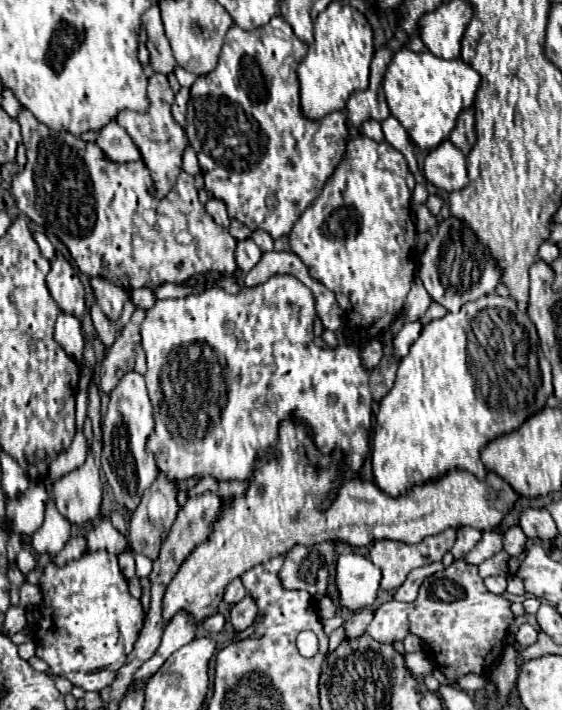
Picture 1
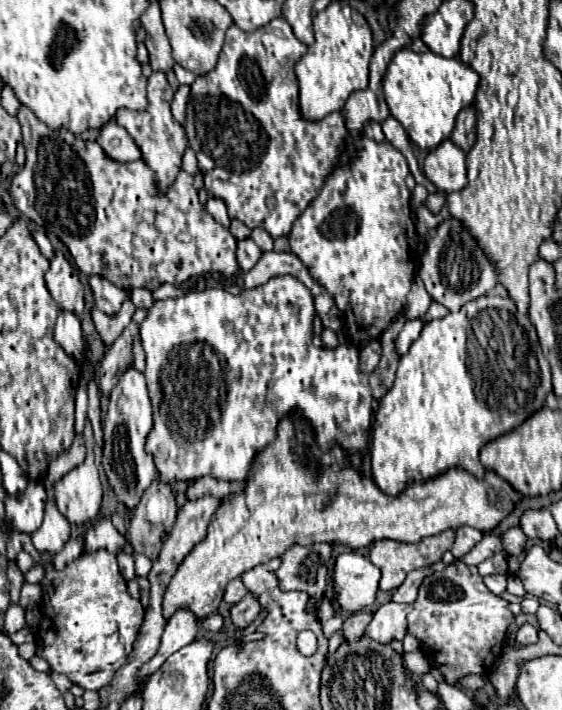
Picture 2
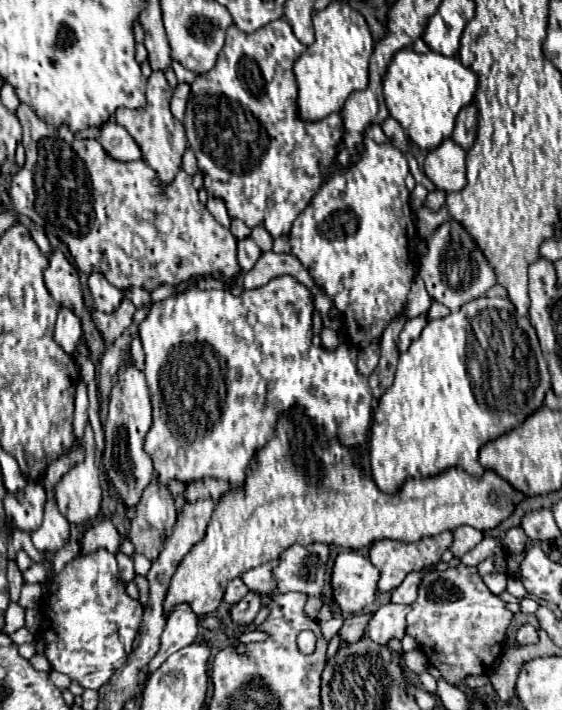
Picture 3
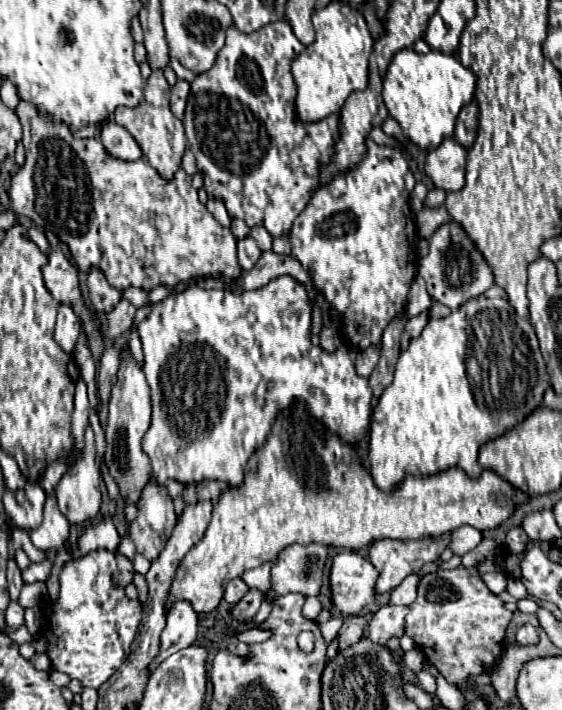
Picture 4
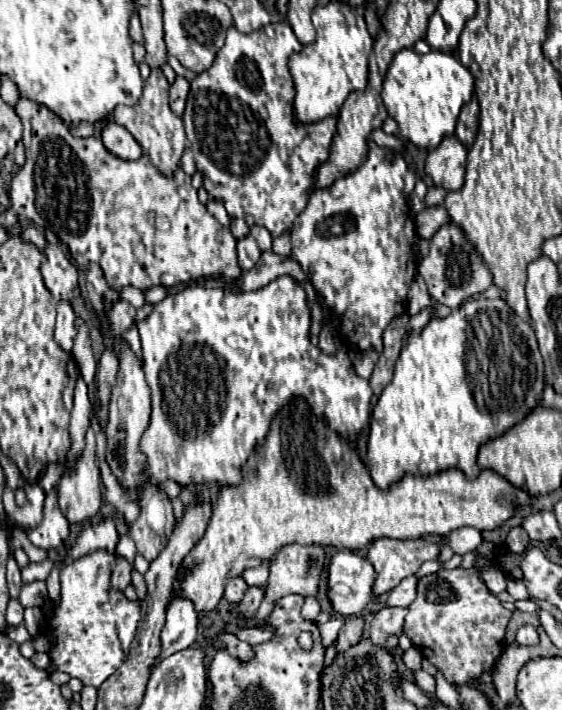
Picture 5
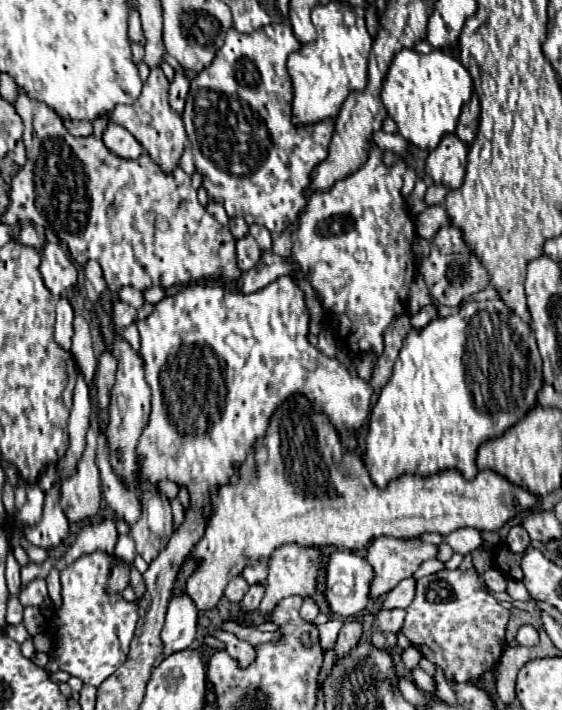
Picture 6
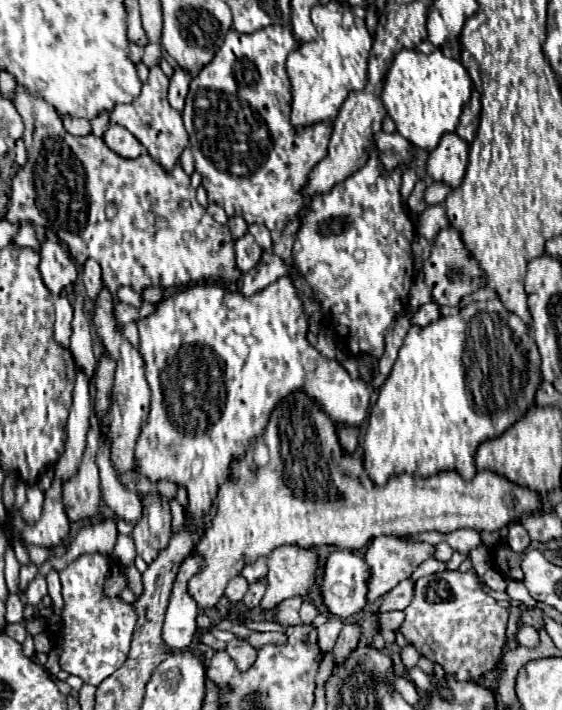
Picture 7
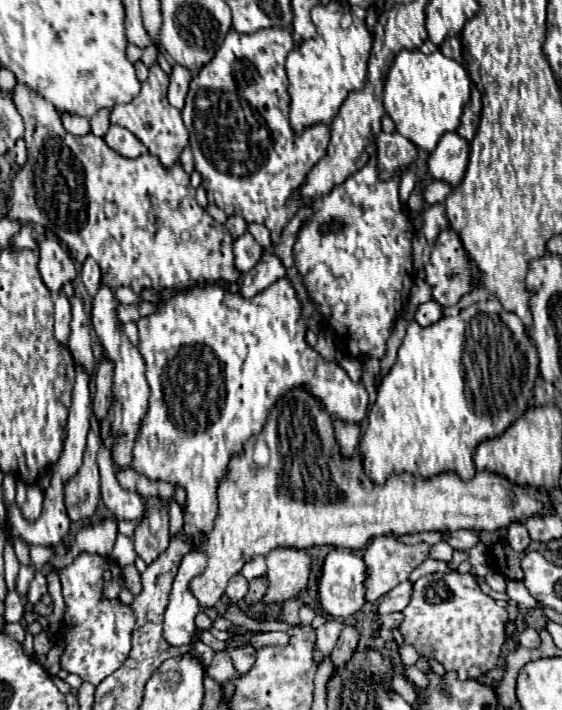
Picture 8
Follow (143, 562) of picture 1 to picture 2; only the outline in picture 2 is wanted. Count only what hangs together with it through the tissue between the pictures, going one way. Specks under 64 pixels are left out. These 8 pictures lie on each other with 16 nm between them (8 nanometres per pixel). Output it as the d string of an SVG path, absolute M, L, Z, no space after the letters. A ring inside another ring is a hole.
M134 554L134 562L136 562L136 576L148 576L148 572L152 570L152 560L148 560L144 554Z

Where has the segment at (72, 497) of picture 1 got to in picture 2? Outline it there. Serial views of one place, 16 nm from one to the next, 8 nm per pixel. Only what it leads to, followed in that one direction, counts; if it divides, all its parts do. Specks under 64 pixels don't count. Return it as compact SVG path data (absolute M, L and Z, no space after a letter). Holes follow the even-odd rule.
M87 419L84 428L88 456L82 466L74 468L66 476L62 476L54 484L54 500L60 510L72 524L84 524L98 516L100 502L102 502L102 482L100 482L100 468L94 462L92 452L92 426Z

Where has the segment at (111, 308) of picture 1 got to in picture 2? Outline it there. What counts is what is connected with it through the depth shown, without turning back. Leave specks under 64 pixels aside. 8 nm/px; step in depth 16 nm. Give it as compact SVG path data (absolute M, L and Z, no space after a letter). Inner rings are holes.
M92 276L90 278L90 288L94 292L96 306L102 312L106 312L108 316L118 316L124 300L128 300L126 290L116 288L114 284L108 284L108 280L104 280L102 276Z

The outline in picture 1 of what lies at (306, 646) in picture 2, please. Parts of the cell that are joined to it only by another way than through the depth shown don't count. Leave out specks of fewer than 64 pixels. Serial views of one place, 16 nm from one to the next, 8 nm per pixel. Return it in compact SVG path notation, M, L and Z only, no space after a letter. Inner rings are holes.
M300 632L298 636L298 650L302 656L312 658L318 652L318 640L314 632Z

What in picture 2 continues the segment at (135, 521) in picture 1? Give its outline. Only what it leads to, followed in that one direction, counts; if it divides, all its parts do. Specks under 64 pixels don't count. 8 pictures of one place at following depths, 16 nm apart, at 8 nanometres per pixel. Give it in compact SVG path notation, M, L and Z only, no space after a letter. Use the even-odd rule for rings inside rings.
M158 478L144 494L140 504L134 510L128 528L128 542L136 554L144 554L150 560L156 560L162 540L170 532L176 520L176 494L174 488Z

